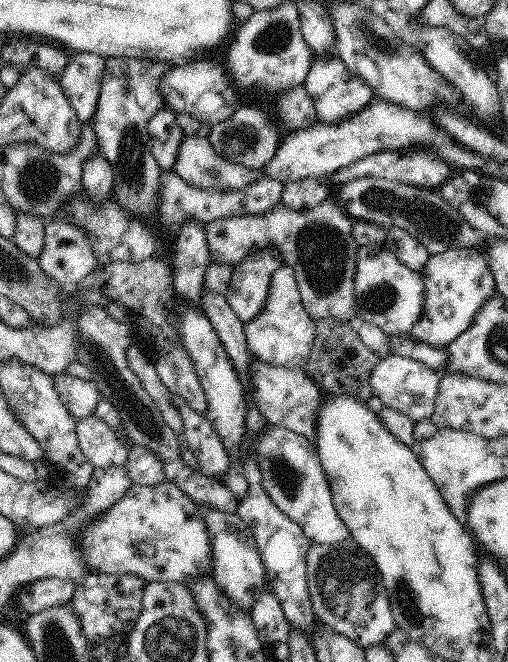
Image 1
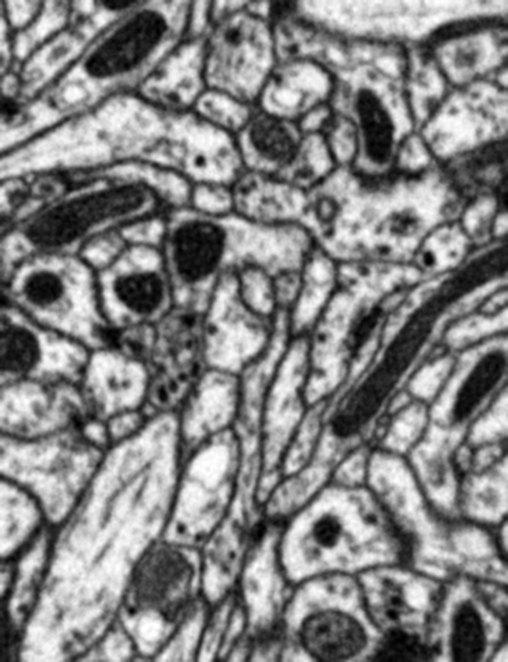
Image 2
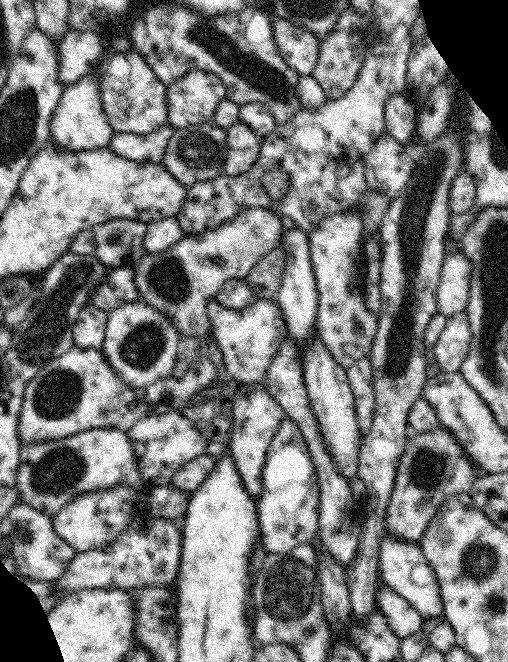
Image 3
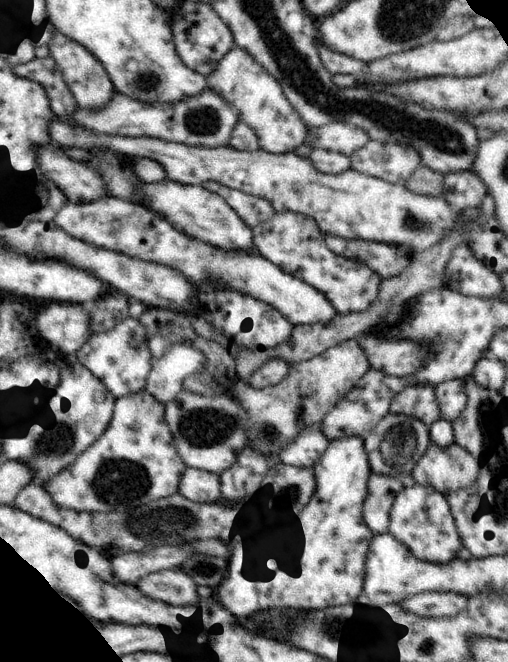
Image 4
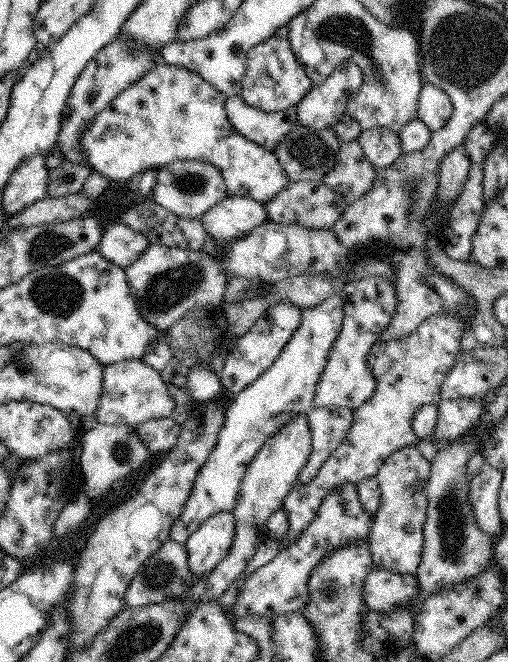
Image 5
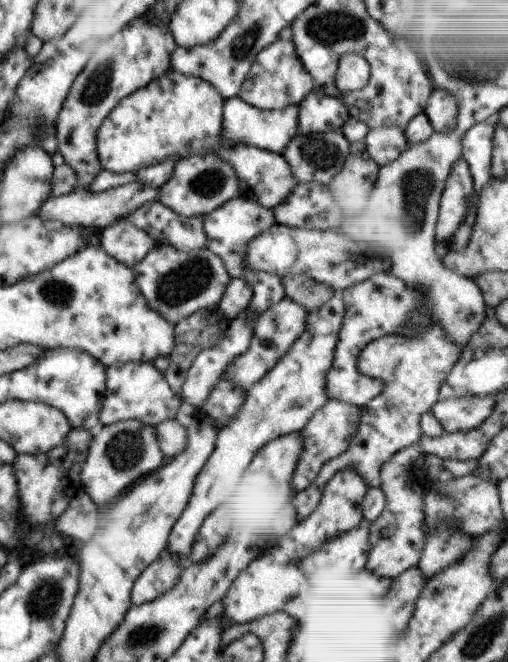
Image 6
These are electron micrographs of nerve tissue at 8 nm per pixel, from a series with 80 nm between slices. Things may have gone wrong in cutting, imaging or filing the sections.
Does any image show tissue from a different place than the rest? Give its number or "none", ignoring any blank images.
none

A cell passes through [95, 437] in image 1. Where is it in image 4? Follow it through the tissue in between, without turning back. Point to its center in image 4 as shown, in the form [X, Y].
[340, 135]

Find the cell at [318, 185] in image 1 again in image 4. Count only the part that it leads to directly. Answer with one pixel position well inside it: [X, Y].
[306, 449]

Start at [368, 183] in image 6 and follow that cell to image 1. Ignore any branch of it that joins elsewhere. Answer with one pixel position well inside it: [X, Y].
[196, 164]

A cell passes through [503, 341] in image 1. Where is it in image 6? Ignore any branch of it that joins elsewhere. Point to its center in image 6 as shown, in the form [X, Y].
[72, 381]

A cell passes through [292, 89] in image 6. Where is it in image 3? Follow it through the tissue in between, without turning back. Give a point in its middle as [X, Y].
[135, 100]

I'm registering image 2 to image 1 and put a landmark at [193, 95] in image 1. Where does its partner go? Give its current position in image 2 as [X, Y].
[302, 86]

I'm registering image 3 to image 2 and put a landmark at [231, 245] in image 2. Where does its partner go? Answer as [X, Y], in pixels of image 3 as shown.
[191, 265]

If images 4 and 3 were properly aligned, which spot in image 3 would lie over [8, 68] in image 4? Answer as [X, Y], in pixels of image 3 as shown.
[397, 655]

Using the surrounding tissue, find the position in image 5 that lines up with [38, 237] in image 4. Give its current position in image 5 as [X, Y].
[145, 531]

